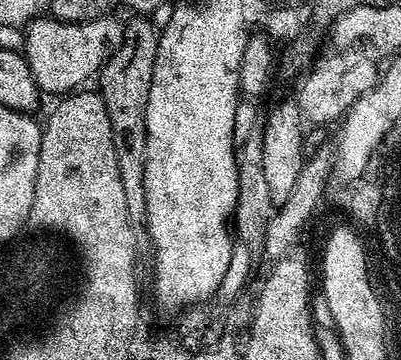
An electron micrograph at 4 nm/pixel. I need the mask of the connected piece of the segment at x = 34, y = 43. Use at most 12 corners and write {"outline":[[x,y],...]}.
{"outline":[[40,16],[22,51],[45,95],[99,75],[124,39],[113,16]]}

